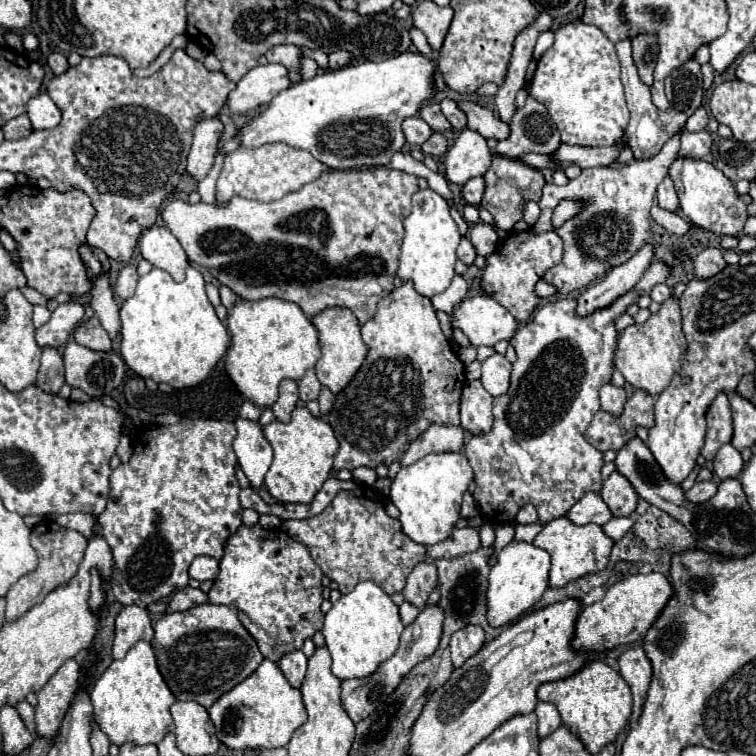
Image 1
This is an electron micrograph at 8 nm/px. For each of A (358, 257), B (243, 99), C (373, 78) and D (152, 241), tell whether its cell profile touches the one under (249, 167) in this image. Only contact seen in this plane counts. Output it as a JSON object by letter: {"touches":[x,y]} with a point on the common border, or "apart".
{"A":{"touches":[272,200]},"B":"apart","C":{"touches":[291,146]},"D":"apart"}

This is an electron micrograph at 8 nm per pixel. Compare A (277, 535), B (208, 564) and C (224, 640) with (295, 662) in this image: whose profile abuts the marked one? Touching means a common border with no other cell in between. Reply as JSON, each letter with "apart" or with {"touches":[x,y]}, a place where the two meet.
{"A":{"touches":[287,654]},"B":"apart","C":"apart"}

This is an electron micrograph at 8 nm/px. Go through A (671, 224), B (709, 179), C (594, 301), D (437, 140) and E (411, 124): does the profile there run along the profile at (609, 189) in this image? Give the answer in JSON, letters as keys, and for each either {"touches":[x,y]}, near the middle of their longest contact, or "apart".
{"A":{"touches":[650,214]},"B":{"touches":[670,166]},"C":{"touches":[615,266]},"D":"apart","E":"apart"}

